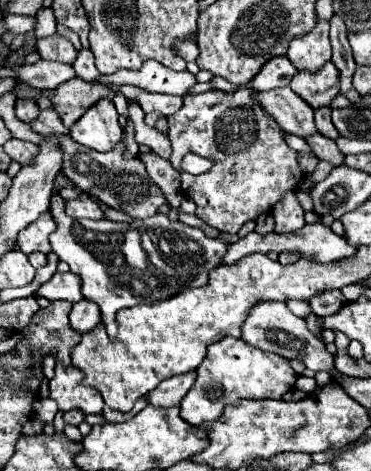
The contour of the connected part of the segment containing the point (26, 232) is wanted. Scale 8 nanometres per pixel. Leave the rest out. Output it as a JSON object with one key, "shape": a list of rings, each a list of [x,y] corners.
{"shape":[[[44,212],[36,222],[28,224],[20,234],[18,234],[18,248],[24,254],[32,254],[32,252],[50,252],[50,242],[48,236],[56,230],[54,218],[50,212]]]}

